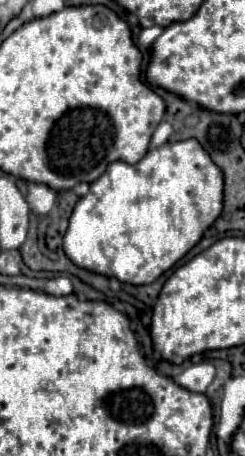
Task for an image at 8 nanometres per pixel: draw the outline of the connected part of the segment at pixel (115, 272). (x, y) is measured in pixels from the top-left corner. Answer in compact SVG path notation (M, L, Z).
M186 139L186 141L174 141L174 143L164 143L162 147L156 147L156 149L150 149L142 161L138 161L136 165L130 165L130 163L124 163L124 161L114 161L108 165L108 169L104 171L102 177L98 177L92 185L90 185L90 191L88 195L84 195L74 211L72 211L72 217L70 217L70 225L68 225L68 231L64 235L64 253L68 255L68 259L76 265L76 267L84 267L84 269L90 269L94 273L100 273L100 275L106 275L106 277L116 277L124 283L130 283L130 285L146 285L146 283L152 283L156 281L162 273L166 273L168 269L172 269L204 235L204 231L220 217L222 213L222 207L224 207L224 173L222 169L208 157L206 149L198 143L198 141L192 141L192 139Z

